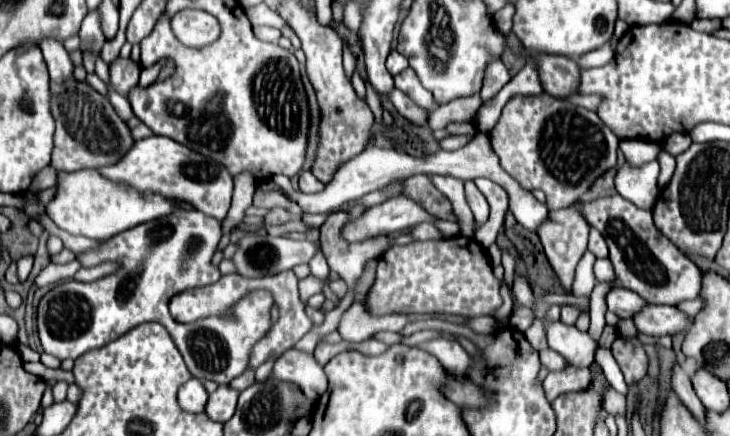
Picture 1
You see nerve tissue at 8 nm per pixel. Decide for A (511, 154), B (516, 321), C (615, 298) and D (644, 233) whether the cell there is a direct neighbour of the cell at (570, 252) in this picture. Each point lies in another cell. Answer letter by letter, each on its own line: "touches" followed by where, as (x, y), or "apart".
A: touches (566, 207)
B: apart
C: apart
D: touches (585, 216)

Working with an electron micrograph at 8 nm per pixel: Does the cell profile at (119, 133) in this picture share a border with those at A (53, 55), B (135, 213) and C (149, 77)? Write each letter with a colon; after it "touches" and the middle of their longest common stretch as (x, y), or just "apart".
A: touches (61, 84)
B: touches (77, 170)
C: apart

